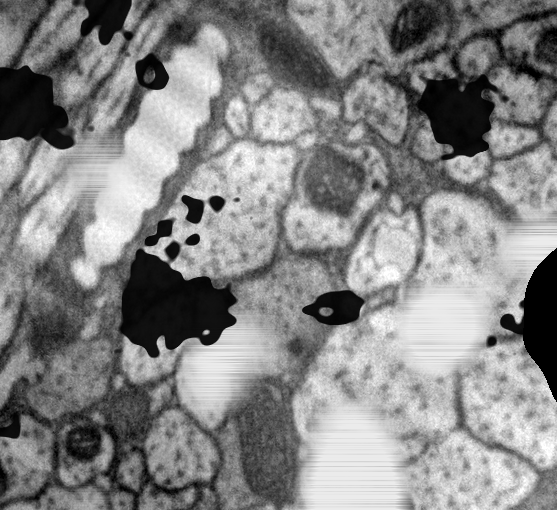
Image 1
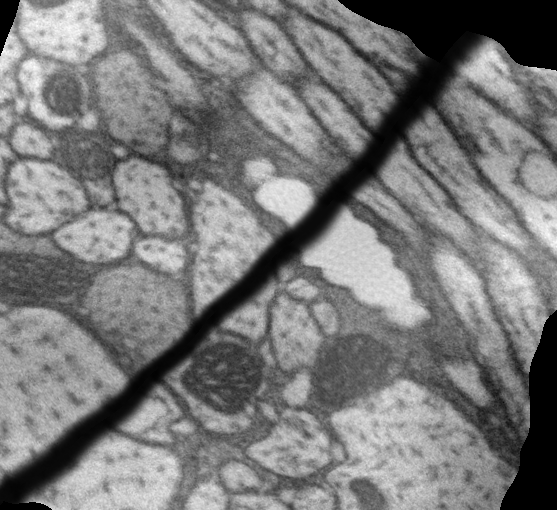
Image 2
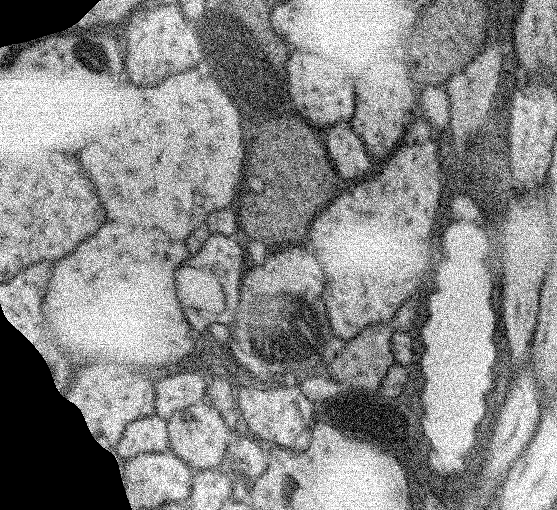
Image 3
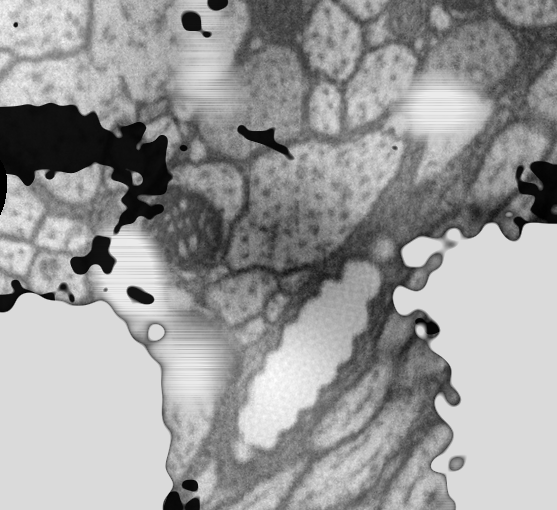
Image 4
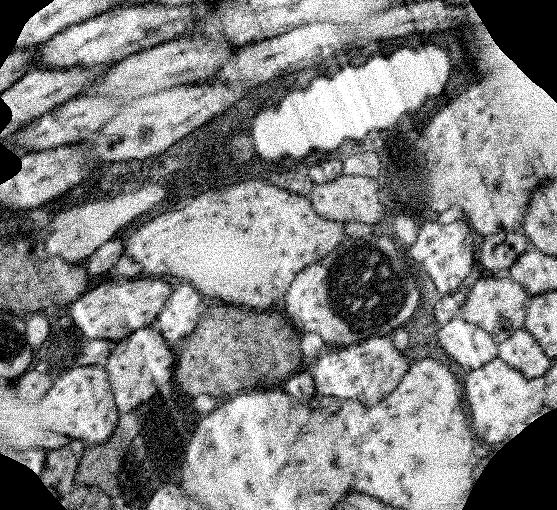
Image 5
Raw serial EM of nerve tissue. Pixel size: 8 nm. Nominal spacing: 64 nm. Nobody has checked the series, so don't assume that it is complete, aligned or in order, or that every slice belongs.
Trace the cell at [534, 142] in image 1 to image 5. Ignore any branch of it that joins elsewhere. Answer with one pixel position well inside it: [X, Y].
[518, 352]

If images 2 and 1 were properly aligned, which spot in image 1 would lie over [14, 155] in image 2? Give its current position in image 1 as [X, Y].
[147, 486]

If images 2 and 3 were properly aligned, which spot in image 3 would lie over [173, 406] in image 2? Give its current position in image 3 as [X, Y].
[229, 314]

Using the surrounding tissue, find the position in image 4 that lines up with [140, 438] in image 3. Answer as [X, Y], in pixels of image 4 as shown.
[2, 257]

